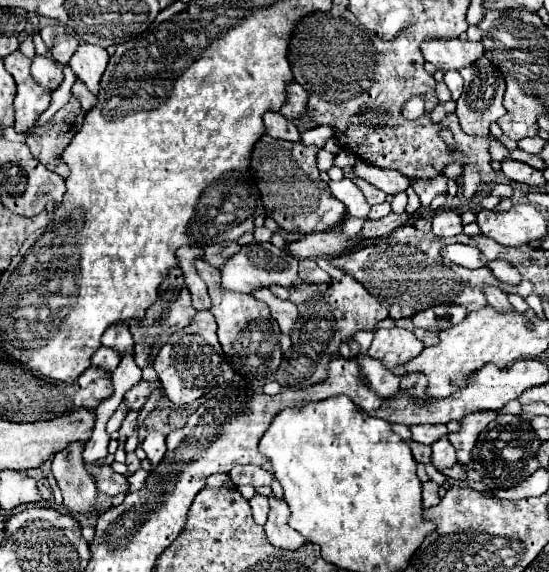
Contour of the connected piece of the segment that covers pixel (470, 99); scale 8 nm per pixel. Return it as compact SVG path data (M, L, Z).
M481 57L471 67L463 69L459 73L465 79L465 89L463 89L463 93L457 101L457 111L455 111L457 117L459 117L459 125L467 135L489 137L489 125L493 121L499 121L505 113L505 107L503 107L505 79L503 79L501 71L487 57Z

